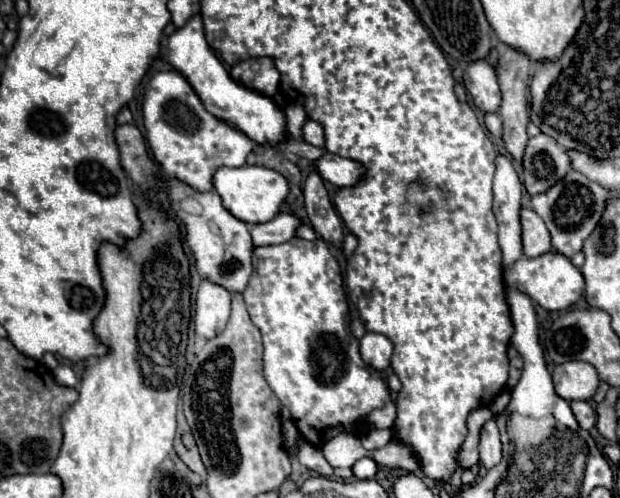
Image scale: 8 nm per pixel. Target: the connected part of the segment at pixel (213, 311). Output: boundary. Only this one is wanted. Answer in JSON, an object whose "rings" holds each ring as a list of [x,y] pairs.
{"rings":[[[201,280],[195,300],[195,332],[205,338],[221,334],[229,320],[229,312],[231,292],[211,280]]]}

